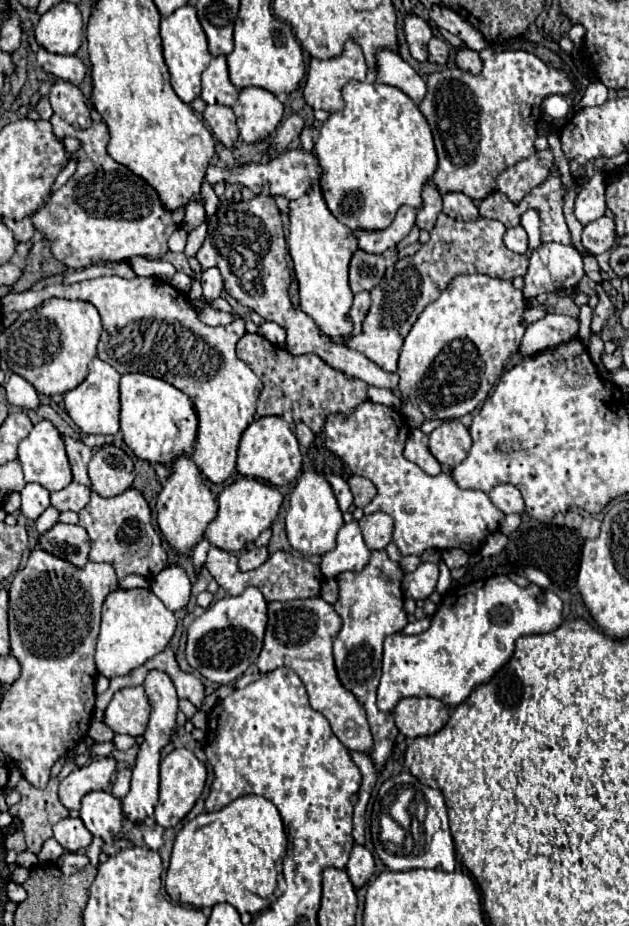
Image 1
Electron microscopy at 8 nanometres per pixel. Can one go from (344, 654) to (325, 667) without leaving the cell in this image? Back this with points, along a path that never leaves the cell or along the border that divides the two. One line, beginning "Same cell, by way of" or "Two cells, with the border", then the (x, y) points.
Two cells, with the border (339, 615), (342, 620), (341, 631), (332, 647), (335, 668), (343, 686), (348, 691), (351, 691), (352, 695), (355, 695)

